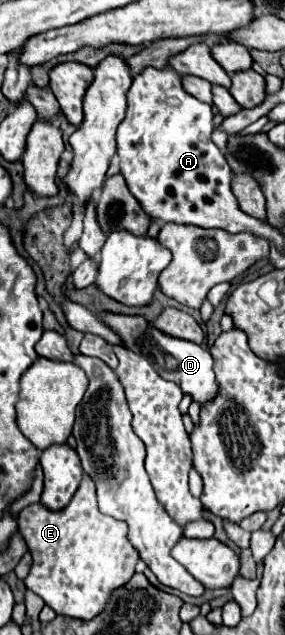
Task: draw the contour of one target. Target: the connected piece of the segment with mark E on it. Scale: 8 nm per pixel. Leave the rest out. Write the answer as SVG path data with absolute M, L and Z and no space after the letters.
M84 475L72 501L58 511L42 503L28 505L18 515L18 527L32 553L32 567L24 579L26 587L40 595L58 615L92 619L106 605L112 589L130 581L138 563L138 551L128 539L128 525L100 513L96 483Z

